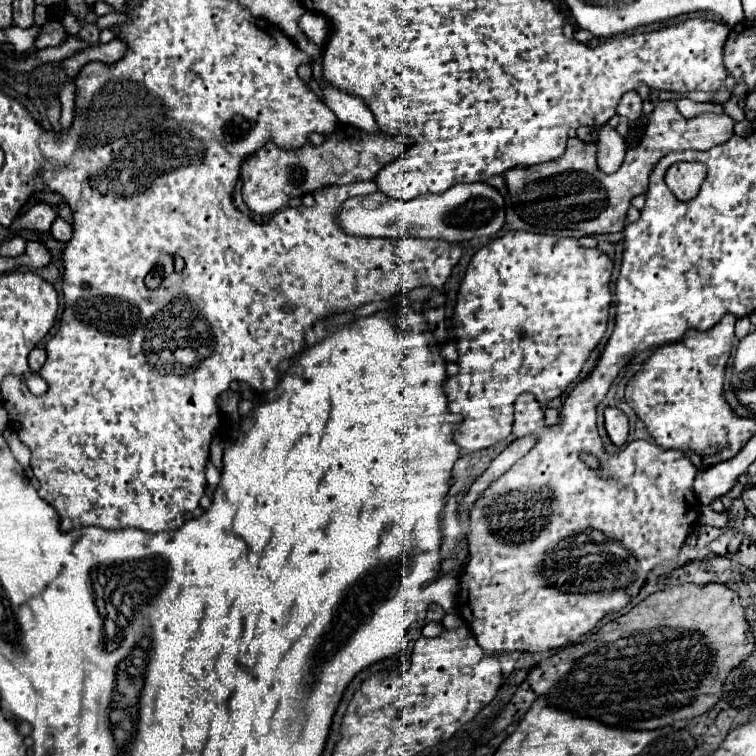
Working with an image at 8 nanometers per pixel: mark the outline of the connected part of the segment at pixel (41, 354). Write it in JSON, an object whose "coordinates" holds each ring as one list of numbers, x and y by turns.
{"coordinates":[[34,348,28,356,28,364,30,364,30,370,32,372,38,372,46,362,46,350,44,348]]}

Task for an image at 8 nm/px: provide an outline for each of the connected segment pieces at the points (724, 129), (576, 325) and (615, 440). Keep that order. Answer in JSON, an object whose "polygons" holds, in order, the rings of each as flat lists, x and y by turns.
{"polygons":[[[658,102,652,116,648,118,648,128,642,142,636,148,626,152,624,164,614,174,604,174,596,166,596,144,584,144,578,138,570,138,566,144,566,152,558,160,550,160,536,166,518,166,504,172,504,182,508,186,508,194,516,214,530,226,536,228,552,228,552,230,582,230,584,234,614,234,624,230,626,226,626,212,630,208,630,200,638,194,646,194,650,174,654,166,660,162,662,156,670,152,682,150,710,150,734,136,734,120,728,114,714,114,704,112,694,118,684,118,674,102]],[[522,230,506,232,474,254,462,280,454,312,454,326,462,328,458,340,460,374,450,376,444,386,450,412,464,416,454,436,462,450,484,450,506,440,514,424,512,404,520,394,530,392,540,404,546,404,562,396,578,378,584,362,600,344,608,326,612,268,614,262,606,252,584,248,576,238]],[[606,408,604,410,604,428,608,438,614,446,622,446,628,440,628,418,622,414,620,408]]]}

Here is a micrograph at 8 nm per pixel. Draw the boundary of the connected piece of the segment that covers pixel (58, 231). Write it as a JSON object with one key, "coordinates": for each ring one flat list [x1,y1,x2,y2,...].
{"coordinates":[[56,218,54,224,52,224,52,230,50,230,52,238,54,240,60,240,60,242,68,242,72,238,72,226,68,222,64,222,62,218]]}

